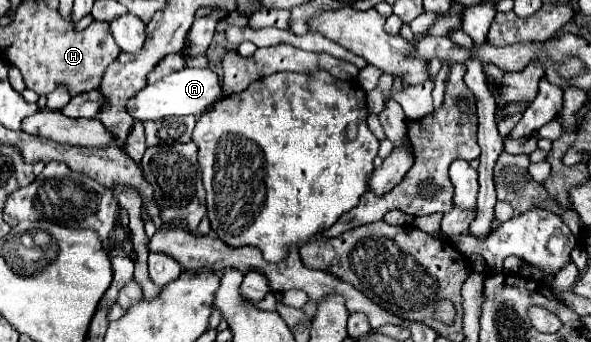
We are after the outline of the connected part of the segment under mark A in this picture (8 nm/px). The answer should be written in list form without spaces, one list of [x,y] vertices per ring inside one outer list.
[[[183,67],[181,71],[175,71],[173,75],[167,75],[165,79],[157,83],[149,83],[145,89],[141,89],[129,103],[127,111],[133,119],[149,121],[149,119],[161,119],[169,115],[201,115],[205,109],[213,107],[217,101],[227,99],[231,93],[225,91],[225,87],[219,81],[219,75],[213,69],[193,69]]]

